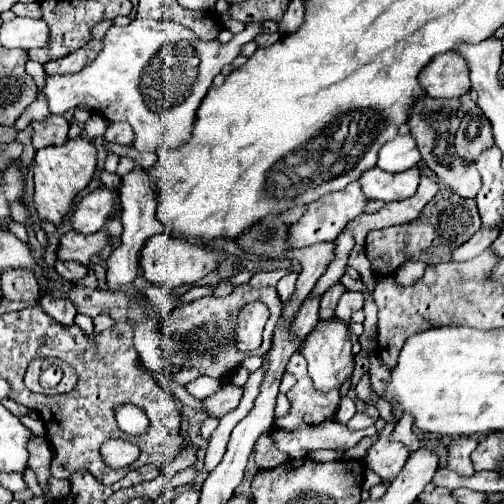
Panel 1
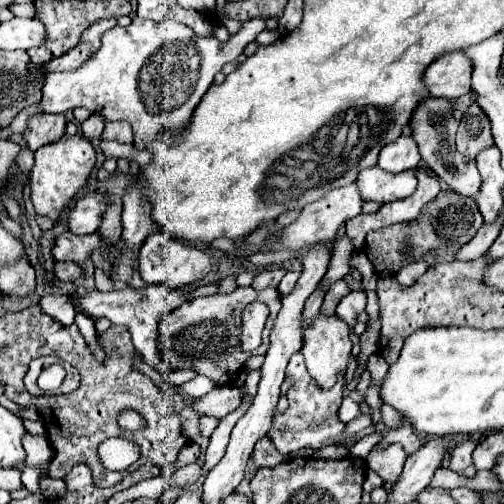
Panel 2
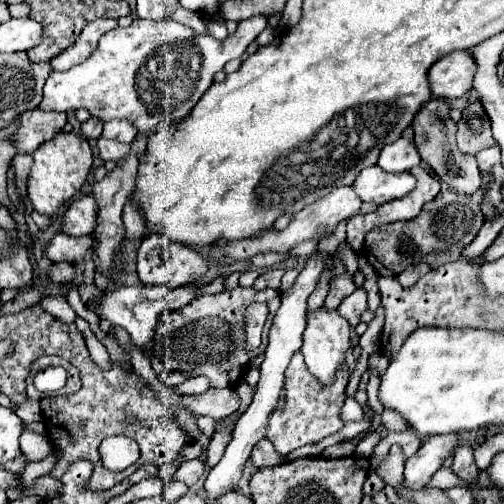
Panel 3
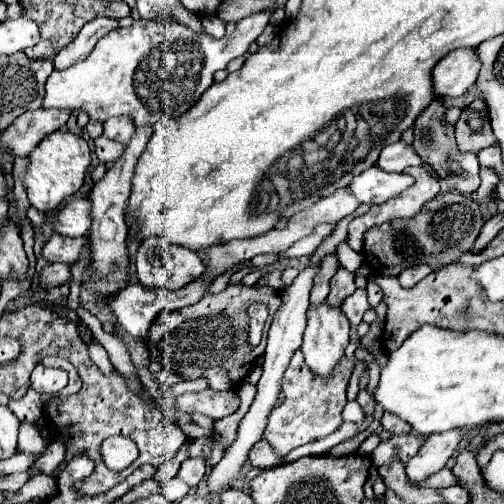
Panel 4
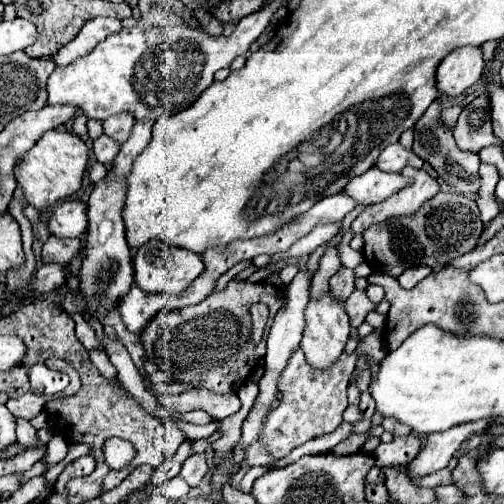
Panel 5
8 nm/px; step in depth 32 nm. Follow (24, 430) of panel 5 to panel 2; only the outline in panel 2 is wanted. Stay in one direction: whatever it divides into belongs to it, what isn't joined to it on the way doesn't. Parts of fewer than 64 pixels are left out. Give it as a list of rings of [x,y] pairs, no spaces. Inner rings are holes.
[[[32,436],[24,438],[26,450],[26,466],[46,466],[52,460],[52,446],[46,436]]]

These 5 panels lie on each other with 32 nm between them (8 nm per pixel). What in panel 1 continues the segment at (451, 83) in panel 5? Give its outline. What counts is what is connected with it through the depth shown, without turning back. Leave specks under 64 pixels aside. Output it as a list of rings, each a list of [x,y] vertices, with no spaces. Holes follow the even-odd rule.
[[[456,52],[436,56],[418,74],[418,82],[430,98],[458,98],[470,90],[466,62]]]

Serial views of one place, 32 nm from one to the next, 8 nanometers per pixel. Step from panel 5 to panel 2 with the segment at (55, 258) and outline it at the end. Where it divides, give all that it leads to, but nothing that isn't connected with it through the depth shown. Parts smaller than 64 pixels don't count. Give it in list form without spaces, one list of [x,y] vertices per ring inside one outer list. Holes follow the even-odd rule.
[[[64,232],[56,238],[56,246],[52,248],[52,256],[56,260],[72,260],[78,264],[84,264],[94,250],[102,248],[104,240],[96,234],[88,236],[76,236],[72,232]]]

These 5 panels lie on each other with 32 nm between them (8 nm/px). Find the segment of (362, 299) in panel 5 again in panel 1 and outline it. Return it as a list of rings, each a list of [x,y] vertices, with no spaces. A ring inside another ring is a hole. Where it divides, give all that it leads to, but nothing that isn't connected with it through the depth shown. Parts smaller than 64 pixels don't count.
[[[344,292],[344,296],[340,296],[338,306],[336,306],[336,318],[348,322],[350,314],[354,310],[360,310],[362,306],[364,306],[364,300],[362,300],[360,292]]]

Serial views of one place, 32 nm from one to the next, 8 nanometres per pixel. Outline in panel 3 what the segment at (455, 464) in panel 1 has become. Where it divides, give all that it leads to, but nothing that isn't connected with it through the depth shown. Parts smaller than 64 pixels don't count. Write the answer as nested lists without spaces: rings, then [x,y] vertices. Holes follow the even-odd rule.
[[[462,444],[454,450],[454,462],[452,462],[452,470],[464,478],[464,480],[470,480],[474,482],[476,476],[478,476],[478,468],[474,464],[474,456],[472,456],[472,444]]]

